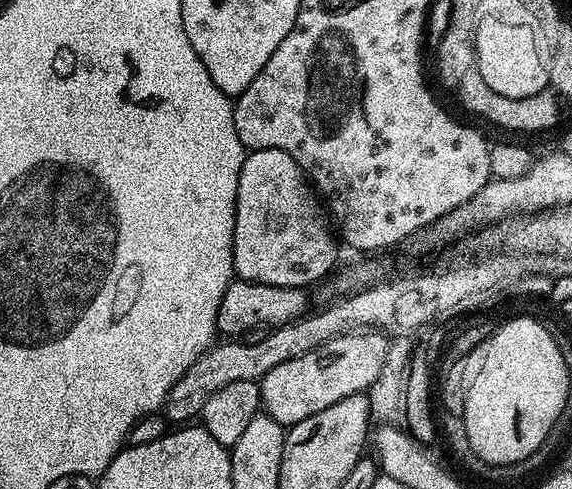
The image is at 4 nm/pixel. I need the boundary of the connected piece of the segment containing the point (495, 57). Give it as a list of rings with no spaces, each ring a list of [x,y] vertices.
[[[483,16],[478,19],[474,35],[479,71],[481,76],[485,76],[485,84],[489,84],[493,92],[510,98],[524,98],[548,89],[546,70],[538,60],[530,25],[514,26],[499,18]]]

